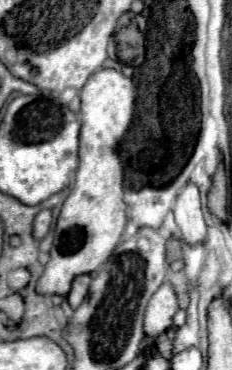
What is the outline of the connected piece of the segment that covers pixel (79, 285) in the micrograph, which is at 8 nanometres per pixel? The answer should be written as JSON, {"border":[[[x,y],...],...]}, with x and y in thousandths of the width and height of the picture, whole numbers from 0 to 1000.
{"border":[[[375,741],[332,746],[332,751],[315,757],[306,789],[297,789],[297,800],[289,800],[289,811],[297,811],[297,822],[306,822],[315,838],[341,832],[341,822],[366,811],[366,800],[375,800],[375,789],[384,789],[384,768],[392,768],[392,751],[384,751]]]}

